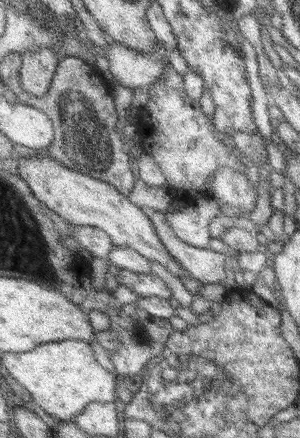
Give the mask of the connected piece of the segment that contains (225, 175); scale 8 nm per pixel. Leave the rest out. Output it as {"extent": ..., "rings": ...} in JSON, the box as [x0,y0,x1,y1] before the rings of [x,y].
{"extent":[212,167,258,211],"rings":[[[223,167],[212,181],[213,199],[221,206],[233,206],[241,211],[252,211],[258,203],[258,191],[243,173]]]}

